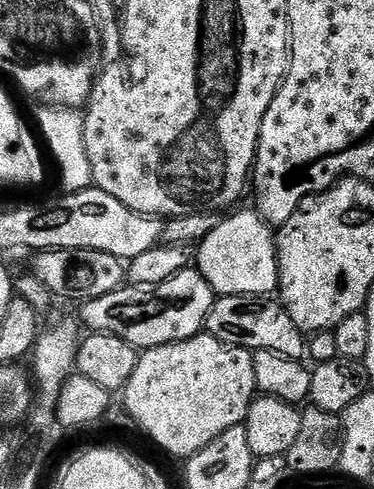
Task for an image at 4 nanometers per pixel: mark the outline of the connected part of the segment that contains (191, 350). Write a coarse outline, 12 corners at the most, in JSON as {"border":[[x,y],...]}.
{"border":[[207,335],[145,349],[123,407],[190,458],[244,424],[253,350]]}

